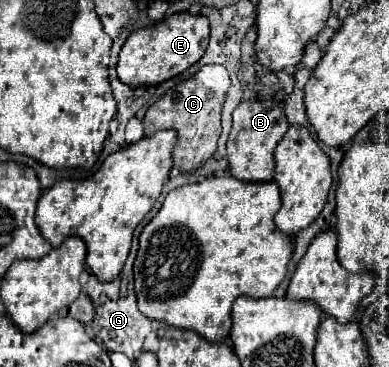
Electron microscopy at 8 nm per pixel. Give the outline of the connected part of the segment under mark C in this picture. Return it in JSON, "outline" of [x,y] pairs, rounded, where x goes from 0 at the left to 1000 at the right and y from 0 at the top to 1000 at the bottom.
{"outline":[[[522,180],[512,202],[429,245],[373,311],[373,371],[393,371],[409,354],[455,354],[455,387],[445,414],[445,447],[465,469],[506,469],[553,414],[568,371],[568,278],[589,240],[589,202],[573,180]]]}

